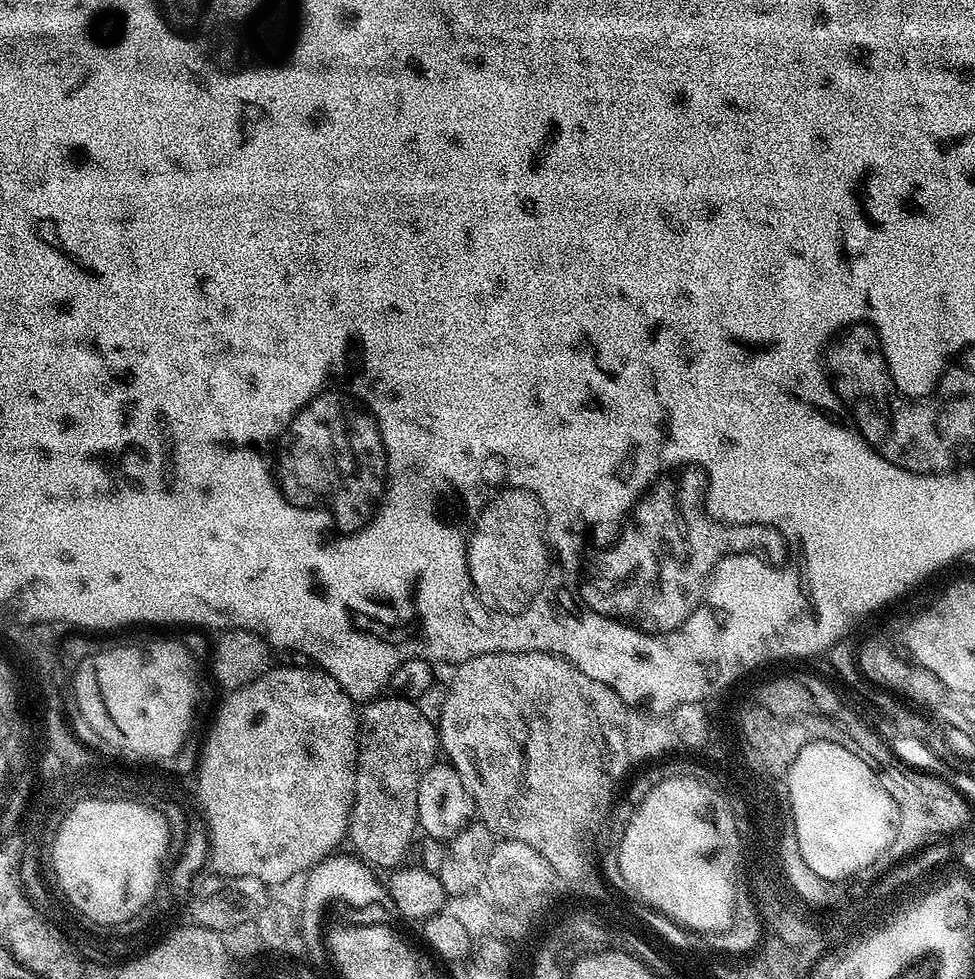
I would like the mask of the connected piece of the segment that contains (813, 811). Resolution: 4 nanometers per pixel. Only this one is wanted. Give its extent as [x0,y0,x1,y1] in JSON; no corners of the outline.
[789,738,899,882]

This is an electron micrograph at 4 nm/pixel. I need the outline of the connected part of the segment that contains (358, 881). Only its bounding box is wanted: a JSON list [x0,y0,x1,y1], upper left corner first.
[297,854,391,962]

